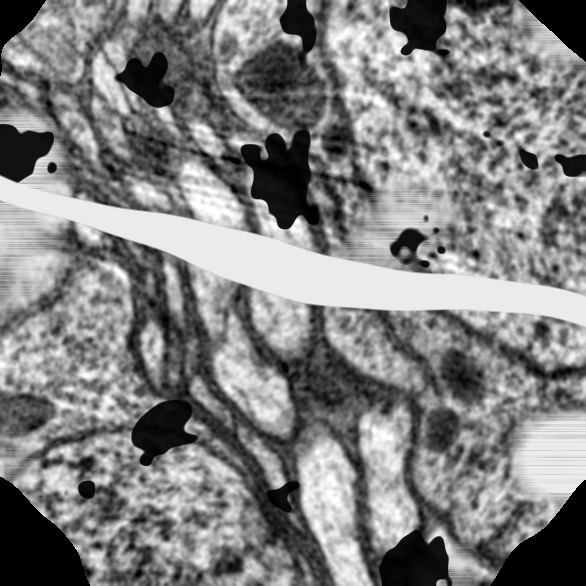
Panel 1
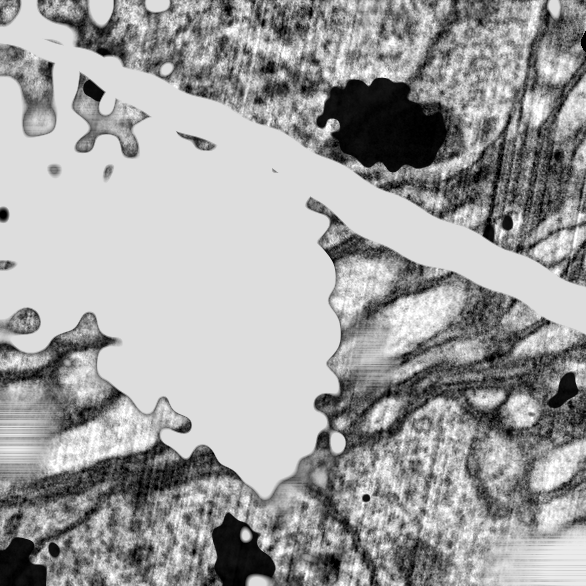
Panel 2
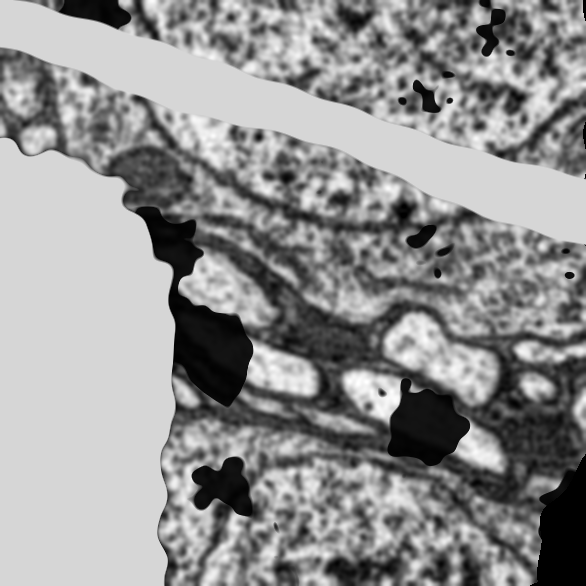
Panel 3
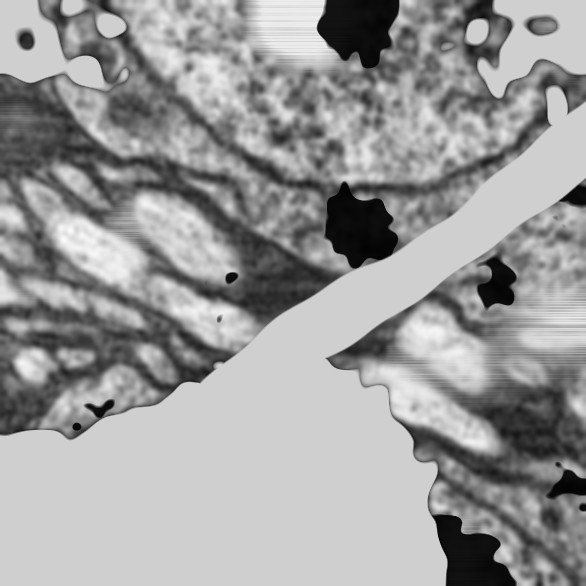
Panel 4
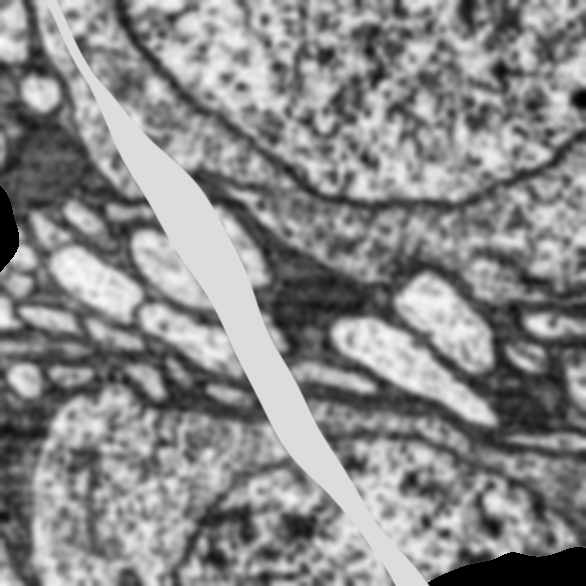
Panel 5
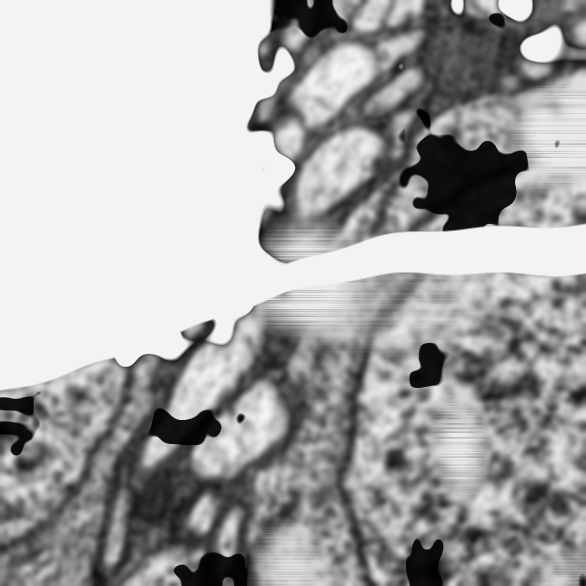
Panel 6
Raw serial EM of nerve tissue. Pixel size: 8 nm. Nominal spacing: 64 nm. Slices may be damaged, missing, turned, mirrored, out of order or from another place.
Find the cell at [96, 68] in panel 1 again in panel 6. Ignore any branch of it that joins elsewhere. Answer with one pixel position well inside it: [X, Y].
[369, 18]

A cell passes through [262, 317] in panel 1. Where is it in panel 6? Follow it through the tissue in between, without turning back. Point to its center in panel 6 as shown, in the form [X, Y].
[347, 159]

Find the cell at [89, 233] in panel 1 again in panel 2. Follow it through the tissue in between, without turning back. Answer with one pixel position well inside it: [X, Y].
[484, 400]

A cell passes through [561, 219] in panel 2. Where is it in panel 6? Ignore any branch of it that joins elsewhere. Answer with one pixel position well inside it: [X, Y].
[409, 5]

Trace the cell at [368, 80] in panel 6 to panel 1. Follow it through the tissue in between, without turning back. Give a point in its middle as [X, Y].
[220, 215]

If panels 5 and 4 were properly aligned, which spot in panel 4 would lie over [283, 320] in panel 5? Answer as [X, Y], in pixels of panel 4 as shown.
[249, 311]

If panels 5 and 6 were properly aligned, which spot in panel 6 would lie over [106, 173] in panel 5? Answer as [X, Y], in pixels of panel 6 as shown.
[439, 119]

